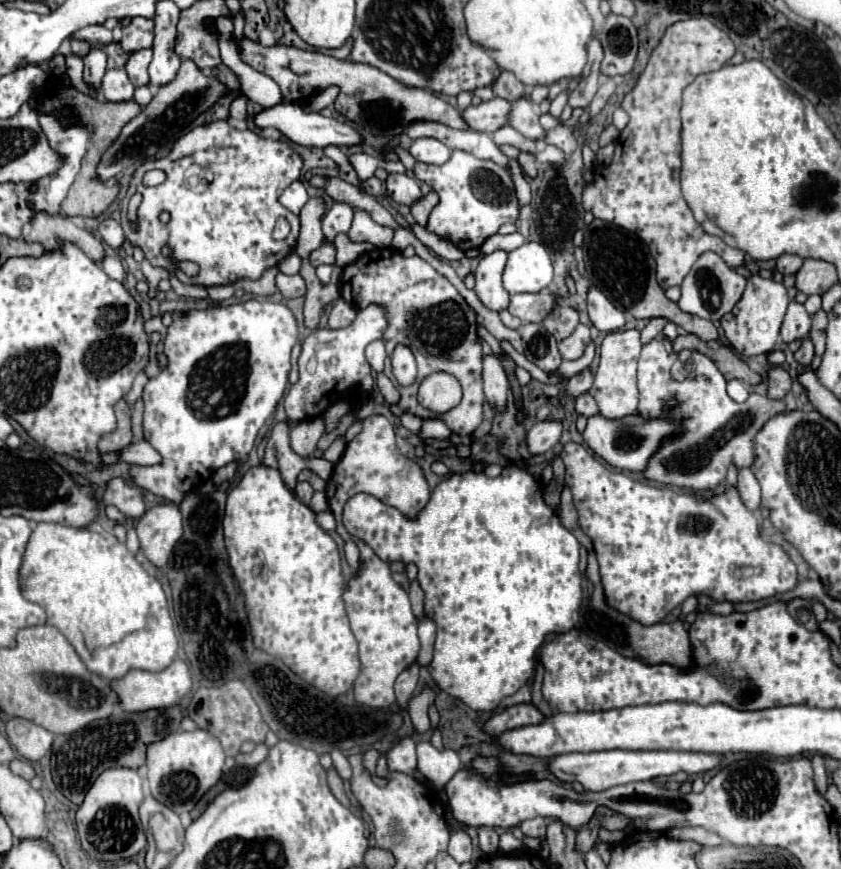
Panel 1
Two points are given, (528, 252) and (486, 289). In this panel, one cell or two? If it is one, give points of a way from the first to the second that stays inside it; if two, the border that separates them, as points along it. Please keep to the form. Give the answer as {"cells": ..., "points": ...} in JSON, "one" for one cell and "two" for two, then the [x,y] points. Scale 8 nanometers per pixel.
{"cells":"two","points":[[508,252],[507,264],[502,276],[502,282],[503,287],[505,287],[505,289],[510,293],[510,296]]}

